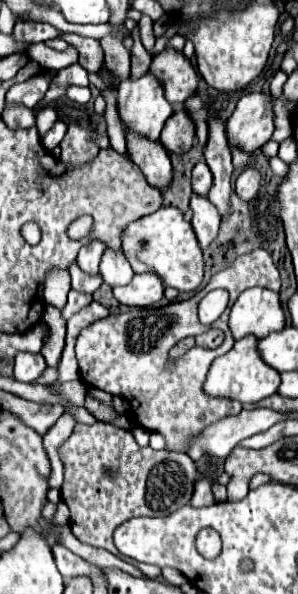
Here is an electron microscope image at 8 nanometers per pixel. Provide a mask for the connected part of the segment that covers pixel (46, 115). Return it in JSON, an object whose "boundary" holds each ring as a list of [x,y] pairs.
{"boundary":[[[52,106],[40,108],[38,114],[36,114],[36,128],[38,128],[40,136],[42,136],[42,132],[46,132],[46,128],[52,128],[52,124],[56,120],[58,120],[58,114],[56,114],[56,110]]]}

